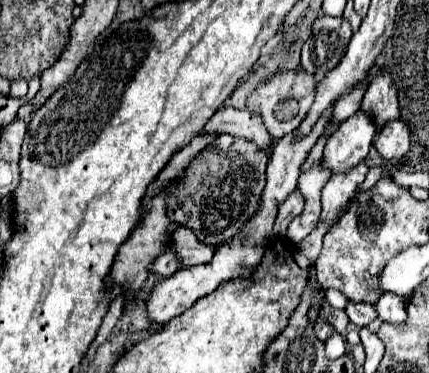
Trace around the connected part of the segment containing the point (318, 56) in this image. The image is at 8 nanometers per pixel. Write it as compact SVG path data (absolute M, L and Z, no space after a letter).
M317 18L309 40L303 44L301 68L313 76L323 76L333 70L341 62L341 56L345 56L351 34L351 26L345 18Z

